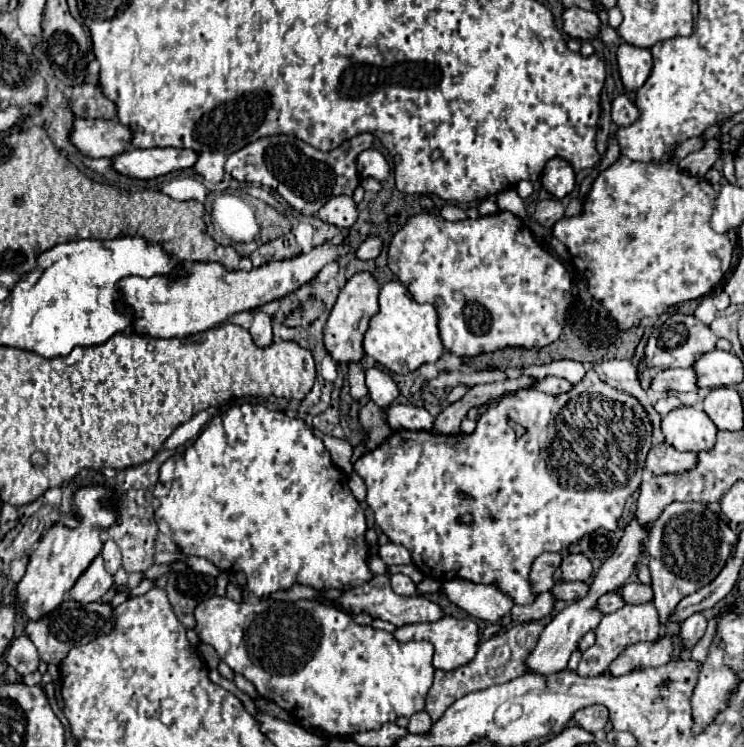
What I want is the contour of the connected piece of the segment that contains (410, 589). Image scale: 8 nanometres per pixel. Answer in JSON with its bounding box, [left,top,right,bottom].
[391,573,417,595]

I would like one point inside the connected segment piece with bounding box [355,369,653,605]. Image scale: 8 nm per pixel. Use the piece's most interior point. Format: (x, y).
(595, 456)

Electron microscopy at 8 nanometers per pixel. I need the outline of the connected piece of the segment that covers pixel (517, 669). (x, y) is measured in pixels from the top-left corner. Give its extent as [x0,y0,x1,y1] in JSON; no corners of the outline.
[425,621,543,721]

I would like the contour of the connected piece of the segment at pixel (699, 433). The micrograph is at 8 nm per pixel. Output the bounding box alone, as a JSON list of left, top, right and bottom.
[661,407,717,451]

